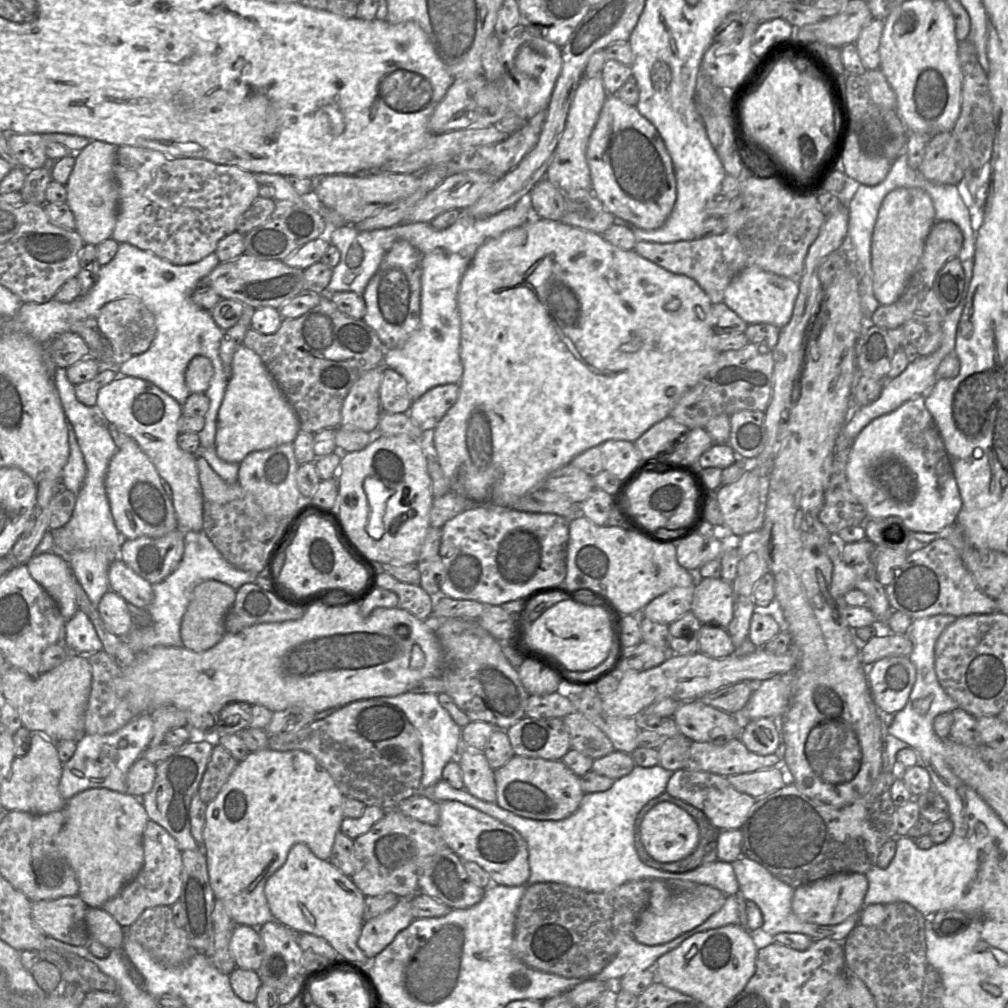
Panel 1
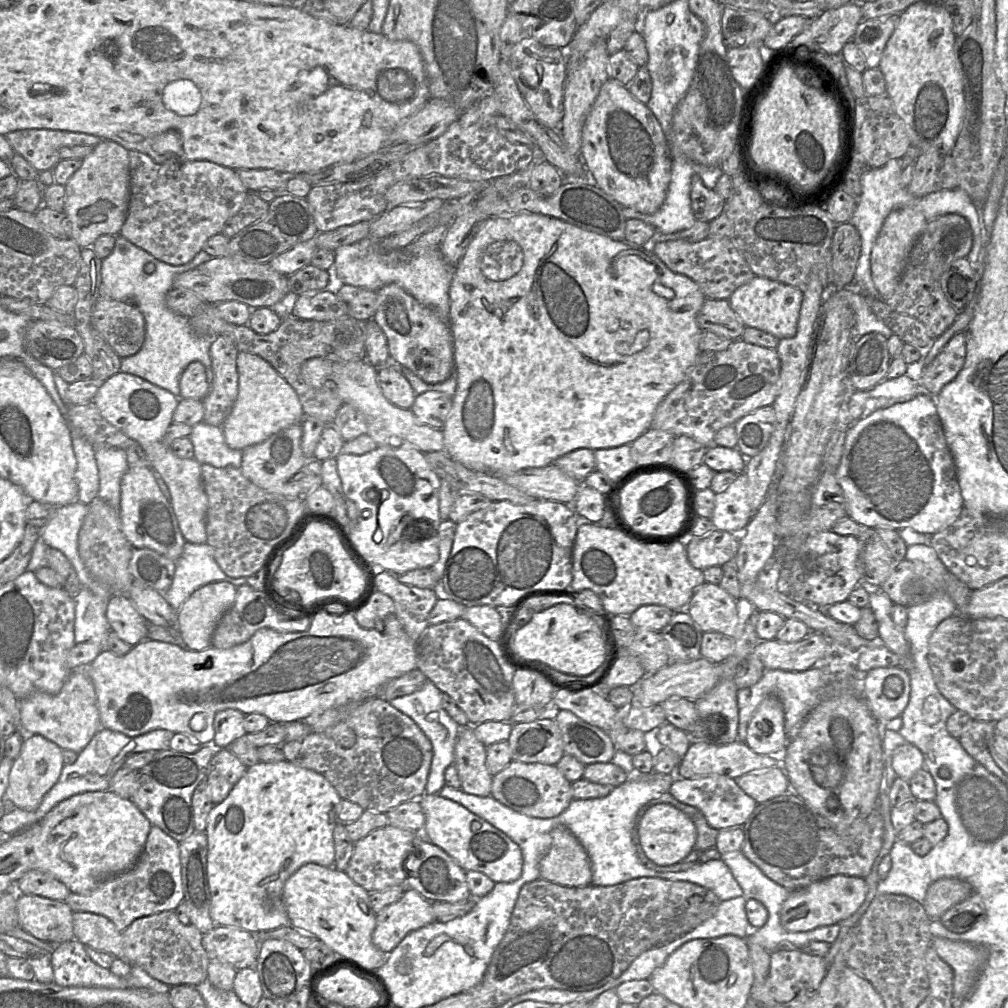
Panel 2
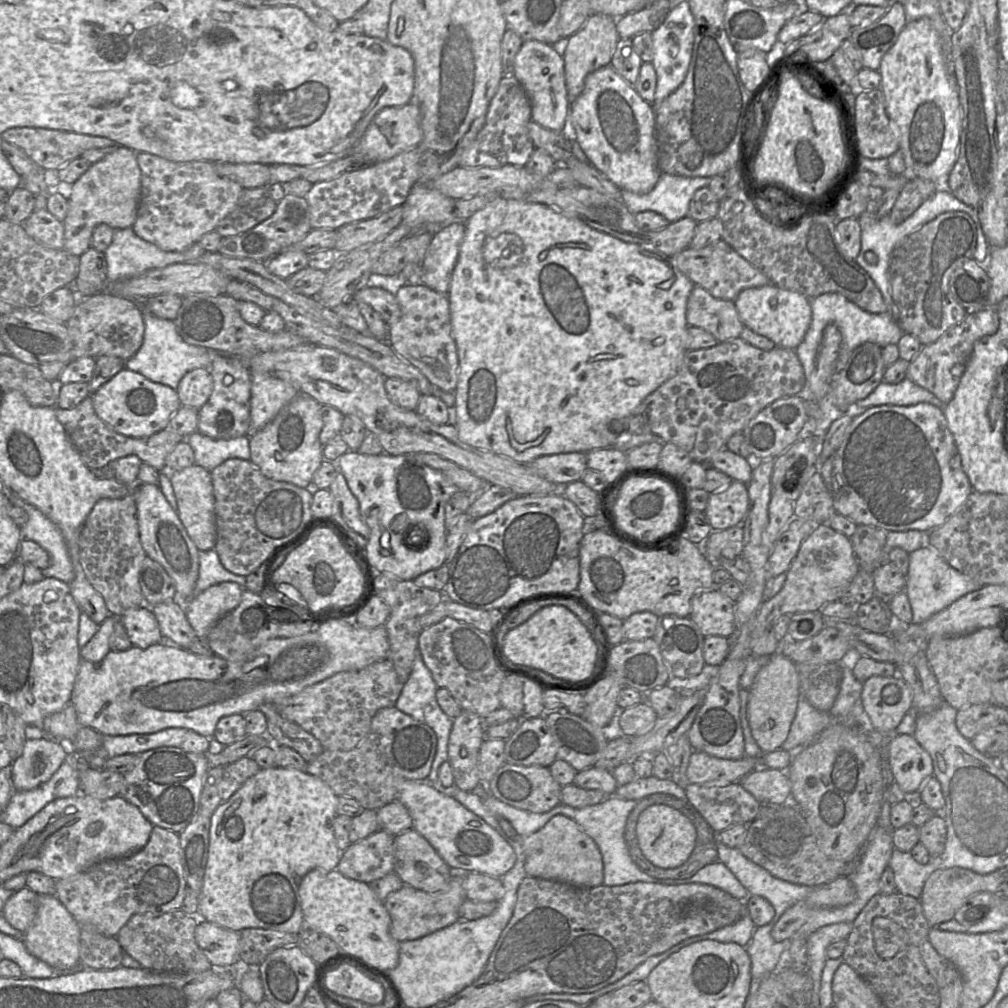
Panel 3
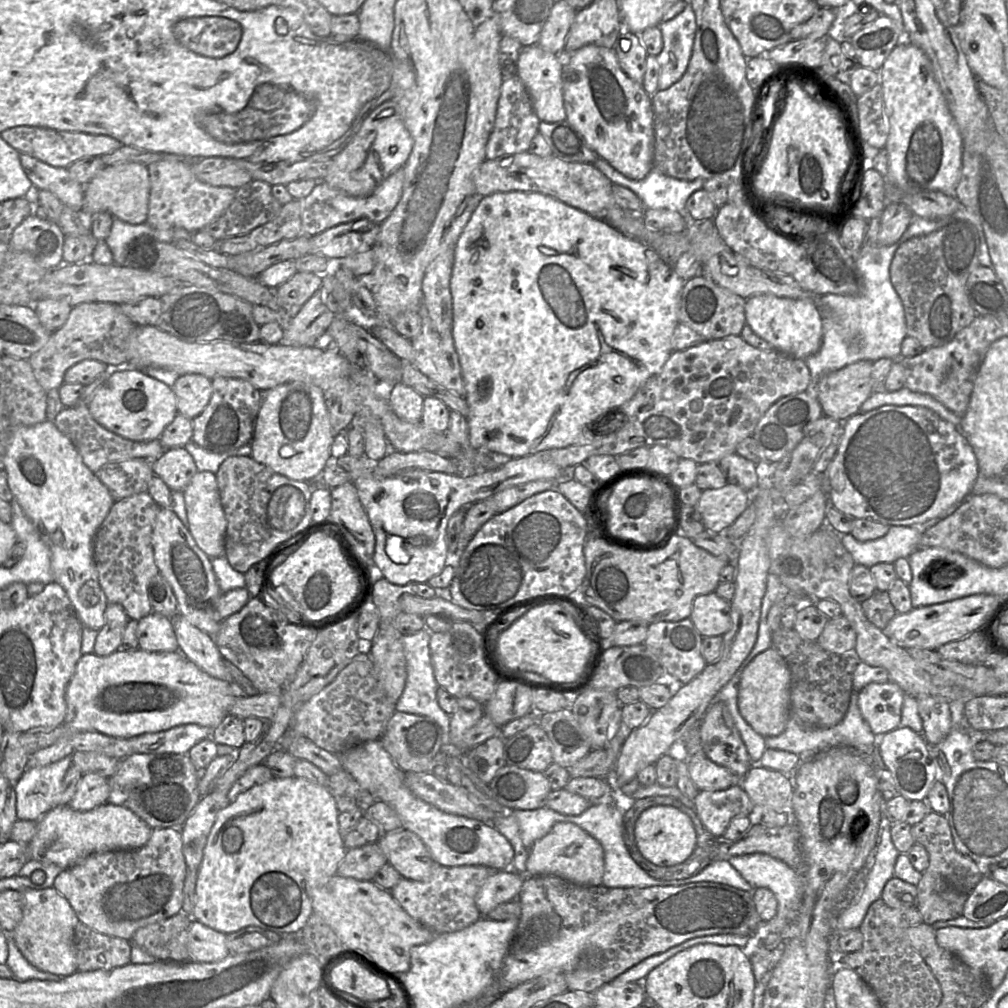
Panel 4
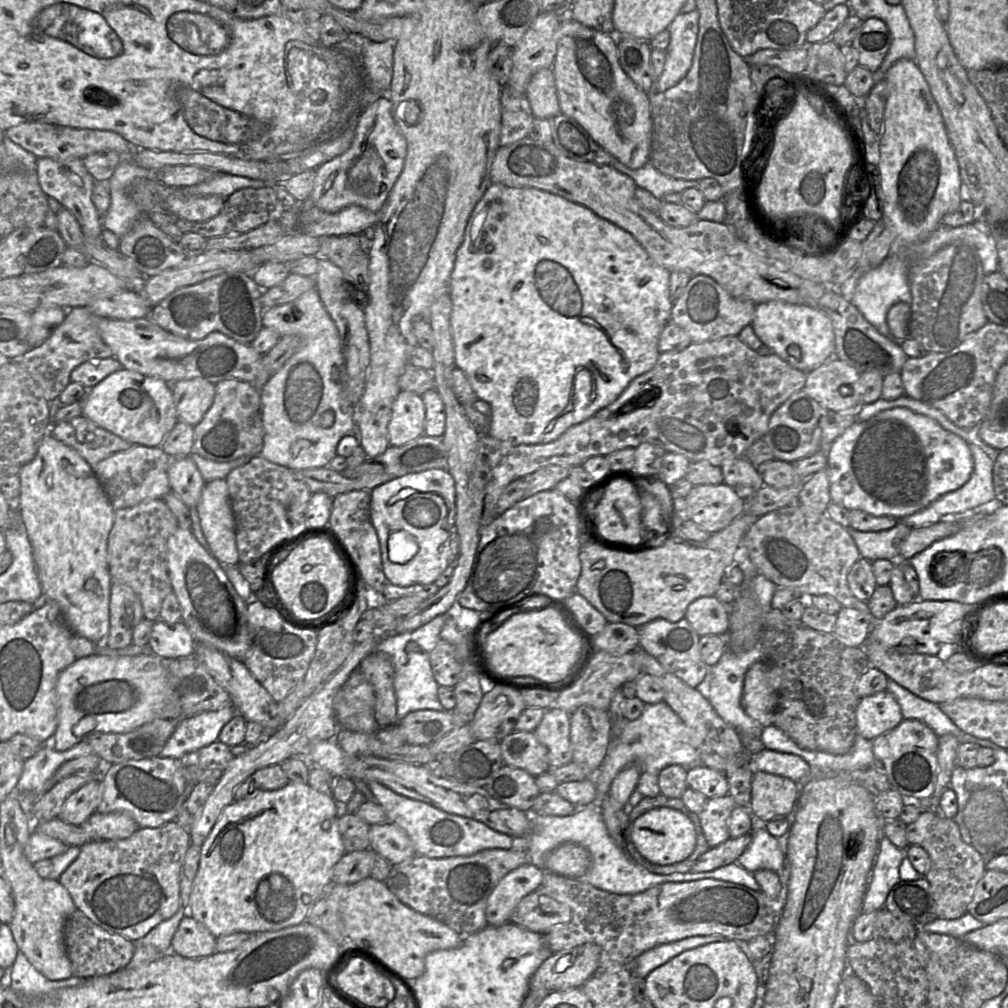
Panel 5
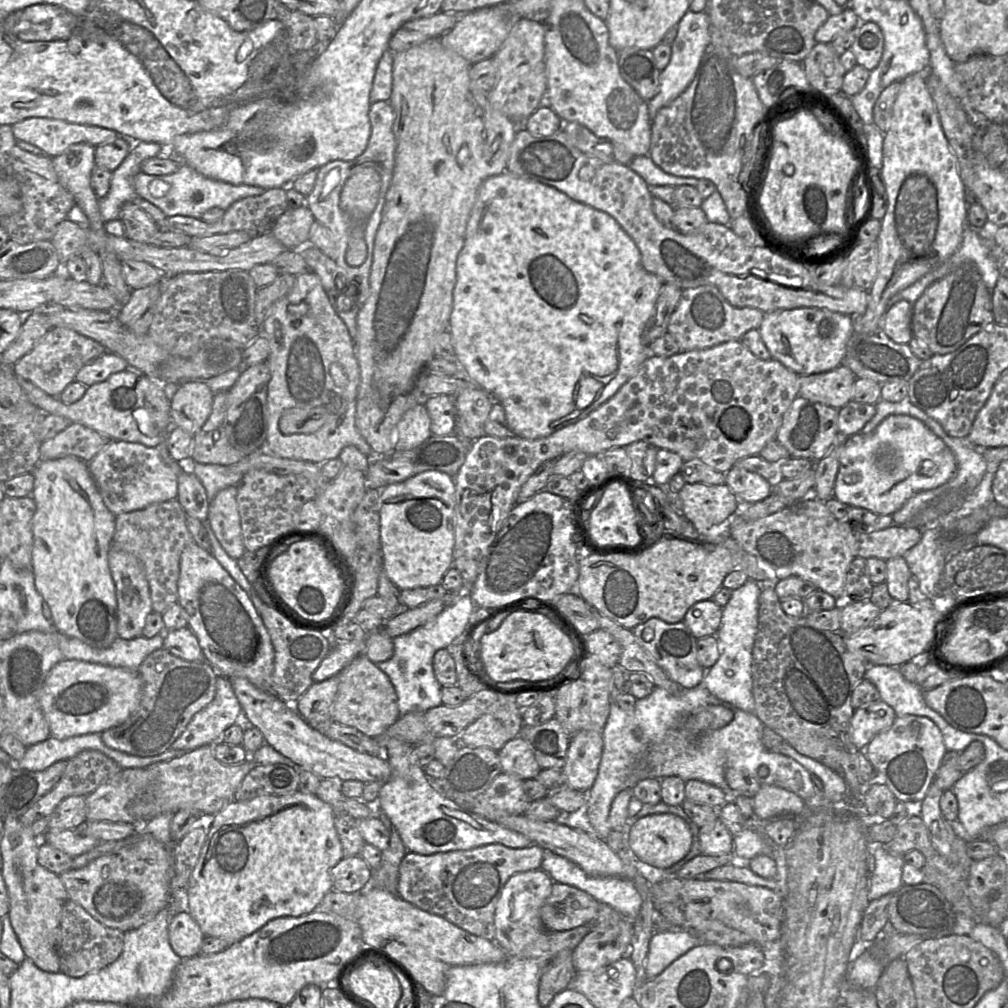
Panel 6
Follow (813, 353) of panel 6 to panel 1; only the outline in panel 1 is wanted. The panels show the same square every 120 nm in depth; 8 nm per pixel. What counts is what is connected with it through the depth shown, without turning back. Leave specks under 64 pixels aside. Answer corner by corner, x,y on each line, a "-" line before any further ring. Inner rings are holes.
746,266
725,289
723,302
748,325
768,323
782,328
791,319
798,293
799,283
757,267

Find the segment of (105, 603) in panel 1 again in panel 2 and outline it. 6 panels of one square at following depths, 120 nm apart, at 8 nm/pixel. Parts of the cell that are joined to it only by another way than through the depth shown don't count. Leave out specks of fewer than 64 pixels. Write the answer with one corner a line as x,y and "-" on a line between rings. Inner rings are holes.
115,595
109,599
106,617
110,629
128,644
135,646
148,639
147,620
127,595

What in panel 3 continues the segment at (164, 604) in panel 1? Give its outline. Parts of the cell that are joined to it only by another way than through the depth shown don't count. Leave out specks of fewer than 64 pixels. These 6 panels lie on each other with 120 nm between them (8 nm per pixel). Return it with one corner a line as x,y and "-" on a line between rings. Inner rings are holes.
214,549
199,550
199,573
194,590
195,595
221,582
236,582
245,588
246,576
236,575
225,569

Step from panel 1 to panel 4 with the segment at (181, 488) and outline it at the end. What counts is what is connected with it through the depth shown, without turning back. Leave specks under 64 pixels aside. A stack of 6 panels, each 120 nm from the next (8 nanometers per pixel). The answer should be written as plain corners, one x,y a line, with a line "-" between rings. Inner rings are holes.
130,365
112,368
88,405
90,414
100,425
123,438
138,442
159,439
163,430
178,413
177,400
172,388
150,377
144,370
-
197,471
183,491
188,518
188,530
198,547
209,557
225,556
227,520
221,504
217,480
214,473

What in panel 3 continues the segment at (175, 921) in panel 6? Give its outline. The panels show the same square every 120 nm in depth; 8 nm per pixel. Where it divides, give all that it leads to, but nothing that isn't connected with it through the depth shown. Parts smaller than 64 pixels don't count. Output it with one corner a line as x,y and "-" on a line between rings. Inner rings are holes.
199,920
195,939
213,967
227,967
240,961
240,932

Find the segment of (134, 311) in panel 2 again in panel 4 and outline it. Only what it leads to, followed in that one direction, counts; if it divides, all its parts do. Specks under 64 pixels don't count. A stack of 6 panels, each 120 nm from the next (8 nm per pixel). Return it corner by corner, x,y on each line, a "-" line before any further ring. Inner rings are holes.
105,302
79,304
72,308
66,323
51,334
47,343
34,353
28,362
36,380
46,392
59,389
64,383
65,372
85,359
101,361
111,369
128,365
127,338
134,326
118,304

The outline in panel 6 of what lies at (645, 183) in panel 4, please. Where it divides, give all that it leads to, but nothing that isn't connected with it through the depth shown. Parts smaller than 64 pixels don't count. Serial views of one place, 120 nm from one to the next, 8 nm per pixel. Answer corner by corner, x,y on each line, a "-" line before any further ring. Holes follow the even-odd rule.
649,155
637,156
629,163
629,168
641,176
648,186
694,186
699,179
692,177
679,177
668,174
659,168

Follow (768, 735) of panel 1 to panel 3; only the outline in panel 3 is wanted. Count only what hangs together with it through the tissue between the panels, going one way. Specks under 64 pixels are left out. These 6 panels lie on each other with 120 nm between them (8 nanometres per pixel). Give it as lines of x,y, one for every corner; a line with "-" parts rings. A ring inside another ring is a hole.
776,652
759,670
750,688
747,715
751,734
763,753
772,752
781,747
795,717
800,697
799,677
790,658

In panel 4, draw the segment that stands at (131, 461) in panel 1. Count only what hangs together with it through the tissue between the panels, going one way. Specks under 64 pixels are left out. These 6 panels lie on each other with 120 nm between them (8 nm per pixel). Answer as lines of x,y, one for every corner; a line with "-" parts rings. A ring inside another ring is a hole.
160,508
153,529
152,545
155,563
176,596
178,614
210,636
216,635
224,619
216,609
216,601
222,591
211,558
198,547
188,528
171,508

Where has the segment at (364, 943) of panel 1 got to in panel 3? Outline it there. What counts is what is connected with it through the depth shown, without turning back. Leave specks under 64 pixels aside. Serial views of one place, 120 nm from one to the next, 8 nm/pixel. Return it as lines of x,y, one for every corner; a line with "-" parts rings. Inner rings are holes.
452,871
447,889
437,893
427,893
408,885
391,893
383,902
391,923
389,933
399,943
417,940
433,932
446,928
460,920
459,908
466,900
463,890
463,873

